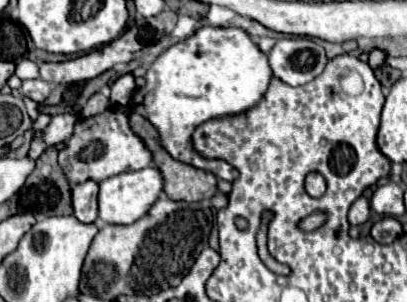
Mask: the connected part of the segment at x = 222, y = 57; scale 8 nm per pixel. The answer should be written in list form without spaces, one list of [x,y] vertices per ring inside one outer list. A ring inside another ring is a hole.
[[[202,27],[192,37],[172,45],[148,69],[144,87],[136,89],[132,107],[148,119],[160,137],[160,145],[176,159],[202,171],[212,171],[218,179],[234,183],[238,171],[226,161],[200,157],[192,147],[192,133],[198,125],[244,113],[260,103],[272,79],[266,55],[250,41],[248,33],[236,27]]]

